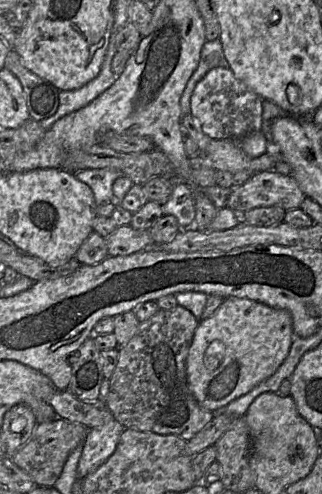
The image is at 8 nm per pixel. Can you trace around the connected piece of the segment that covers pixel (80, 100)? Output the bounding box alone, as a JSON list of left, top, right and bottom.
[40,32,117,130]

